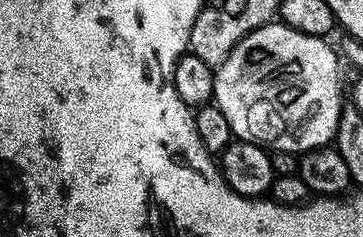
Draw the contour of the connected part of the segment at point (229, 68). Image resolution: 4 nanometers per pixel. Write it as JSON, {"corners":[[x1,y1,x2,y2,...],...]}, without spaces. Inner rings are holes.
{"corners":[[275,19,252,31,240,39,236,47,232,47,228,59,217,66,213,104,224,111,228,127,232,127,237,140,261,145,267,151,301,155,329,146,337,138,340,115,344,108,342,77,338,74,339,54,335,46,333,49,328,42,326,37,305,34]]}

